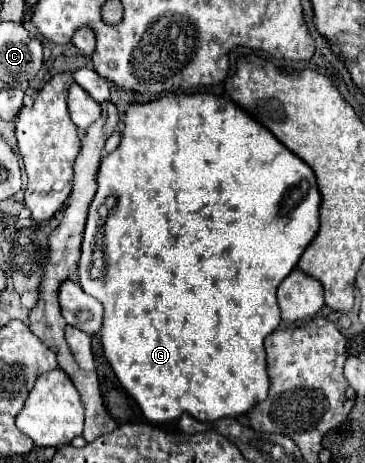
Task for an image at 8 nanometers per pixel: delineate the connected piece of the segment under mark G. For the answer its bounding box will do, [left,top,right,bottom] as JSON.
[79,93,321,423]

